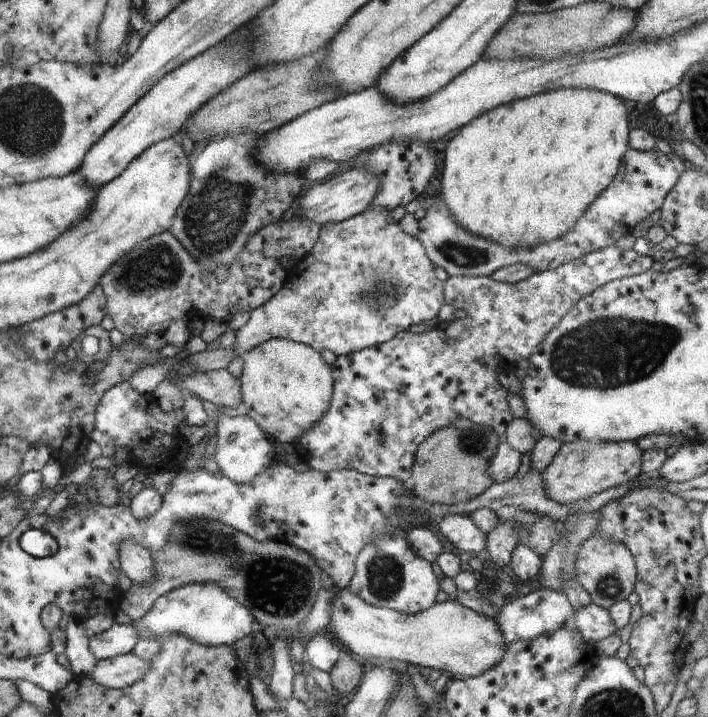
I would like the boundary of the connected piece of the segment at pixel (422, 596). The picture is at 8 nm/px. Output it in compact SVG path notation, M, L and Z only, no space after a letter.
M396 530L392 536L378 536L356 556L354 576L348 590L363 597L372 606L387 608L404 614L418 614L434 606L440 592L438 578L432 572L429 560L408 544L407 532Z

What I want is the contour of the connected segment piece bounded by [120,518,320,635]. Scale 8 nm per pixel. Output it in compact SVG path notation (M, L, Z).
M204 518L177 523L164 548L151 552L151 555L156 567L154 580L144 586L132 584L123 592L120 608L131 618L131 622L140 620L160 596L175 588L214 582L249 609L268 634L281 631L294 635L314 610L312 606L315 606L316 596L319 596L320 568L311 553L274 539L260 542L239 529Z

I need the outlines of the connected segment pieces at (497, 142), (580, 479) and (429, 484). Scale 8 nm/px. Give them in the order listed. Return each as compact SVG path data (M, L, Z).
M561 87L558 90L552 90L552 92L523 97L510 104L493 108L447 138L444 142L448 148L446 148L446 166L444 166L444 172L442 172L440 196L446 202L448 212L455 216L456 224L468 229L472 236L495 241L496 244L504 245L504 248L532 248L537 244L559 239L568 230L575 227L576 222L584 216L590 204L608 188L609 184L612 184L620 162L622 162L626 150L629 149L628 134L631 134L631 130L628 130L628 128L630 126L628 126L626 106L620 102L619 97L609 92L589 88Z
M576 440L563 443L559 454L542 473L546 492L560 504L572 504L576 500L588 500L611 488L628 484L642 475L643 449L635 442L611 442Z
M473 424L469 429L459 430L454 426L434 431L415 454L411 470L410 490L428 503L448 506L466 503L484 491L494 482L488 476L488 467L499 448L499 436L488 426Z

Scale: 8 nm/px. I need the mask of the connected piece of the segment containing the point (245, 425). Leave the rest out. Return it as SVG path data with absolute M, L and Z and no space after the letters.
M220 414L217 421L217 454L219 470L230 480L238 484L250 484L264 472L270 470L274 462L274 446L266 438L266 433L259 427L259 423L251 416L230 417Z

